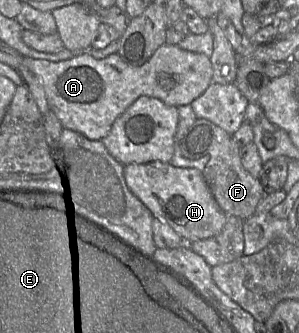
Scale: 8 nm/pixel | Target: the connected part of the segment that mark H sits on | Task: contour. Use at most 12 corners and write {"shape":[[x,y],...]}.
{"shape":[[126,165],[129,189],[187,243],[227,215],[201,171]]}

